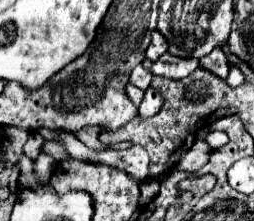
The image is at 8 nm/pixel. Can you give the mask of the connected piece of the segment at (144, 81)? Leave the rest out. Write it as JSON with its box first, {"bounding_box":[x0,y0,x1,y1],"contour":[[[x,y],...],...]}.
{"bounding_box":[129,64,153,90],"contour":[[[141,64],[135,66],[135,70],[133,70],[131,76],[129,76],[129,80],[131,80],[137,88],[141,88],[141,90],[147,90],[147,88],[149,88],[151,78],[153,78],[153,74],[151,74],[149,70],[145,70]]]}

